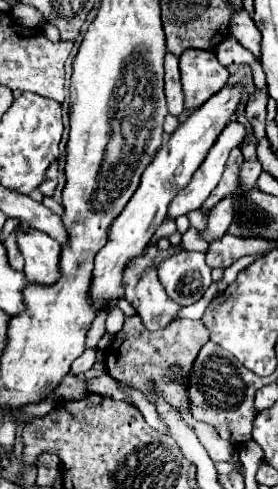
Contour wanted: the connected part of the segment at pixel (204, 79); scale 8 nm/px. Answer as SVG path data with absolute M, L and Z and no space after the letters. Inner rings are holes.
M186 49L180 55L180 73L186 111L198 109L228 81L228 69L212 51L202 49Z

